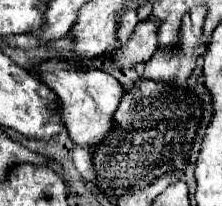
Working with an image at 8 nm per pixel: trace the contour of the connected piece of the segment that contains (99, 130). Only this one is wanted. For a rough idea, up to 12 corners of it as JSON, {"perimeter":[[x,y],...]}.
{"perimeter":[[39,66],[73,144],[103,146],[127,92],[101,70]]}

